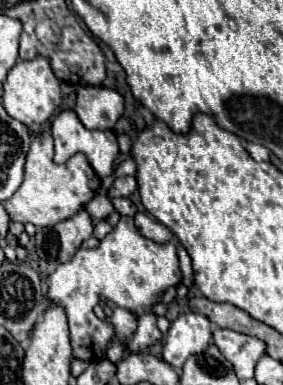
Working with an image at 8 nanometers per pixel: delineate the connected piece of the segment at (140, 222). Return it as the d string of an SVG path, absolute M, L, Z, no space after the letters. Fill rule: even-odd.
M137 213L133 219L135 219L135 227L139 229L139 233L143 237L147 237L155 243L167 243L173 239L173 233L165 225L161 225L157 219L149 217L147 213Z

